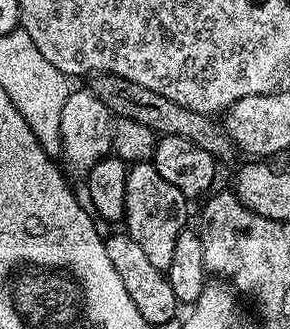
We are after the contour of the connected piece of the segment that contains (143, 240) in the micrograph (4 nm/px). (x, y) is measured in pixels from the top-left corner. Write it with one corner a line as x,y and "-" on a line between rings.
151,162
133,164
129,167
126,178
126,214
122,224
126,235
138,242
138,247
146,254
146,259
159,272
167,273
174,245
178,242
178,234
189,227
188,221
189,197
178,190
178,186
170,186
162,174

